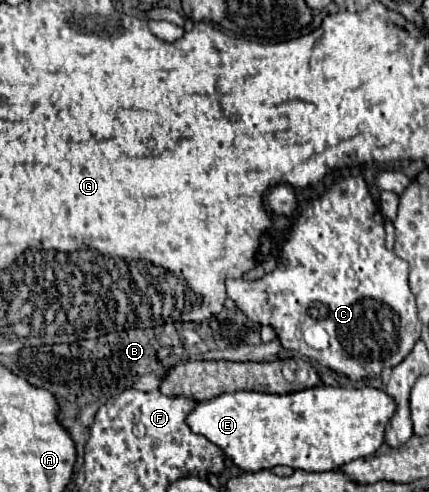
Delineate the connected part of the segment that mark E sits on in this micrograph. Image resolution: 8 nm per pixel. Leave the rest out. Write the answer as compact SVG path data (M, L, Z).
M314 386L290 394L264 394L264 392L234 392L222 394L212 400L200 402L194 412L188 414L186 422L192 432L206 436L212 444L220 446L234 464L246 472L258 472L278 464L306 472L328 472L340 468L356 458L374 454L382 442L386 426L396 412L396 402L380 388L340 388L340 386Z

